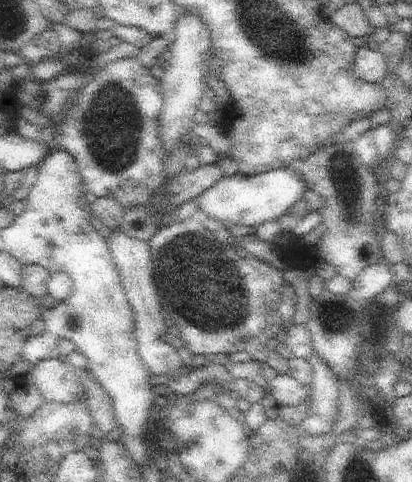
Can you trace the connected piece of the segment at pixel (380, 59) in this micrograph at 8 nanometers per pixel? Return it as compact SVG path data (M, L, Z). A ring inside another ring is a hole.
M375 45L360 47L355 56L354 72L366 82L380 84L389 73L386 57Z

